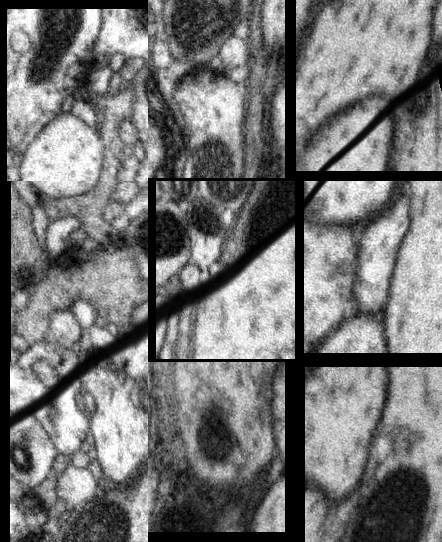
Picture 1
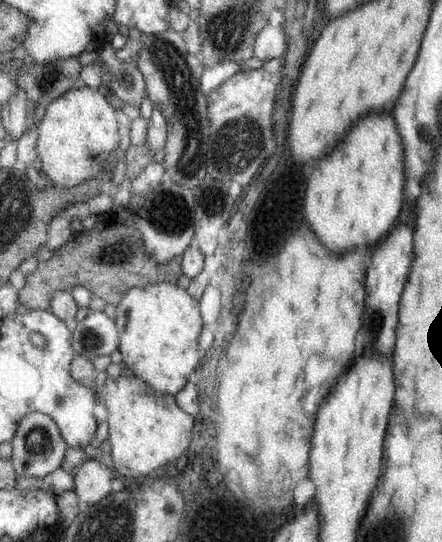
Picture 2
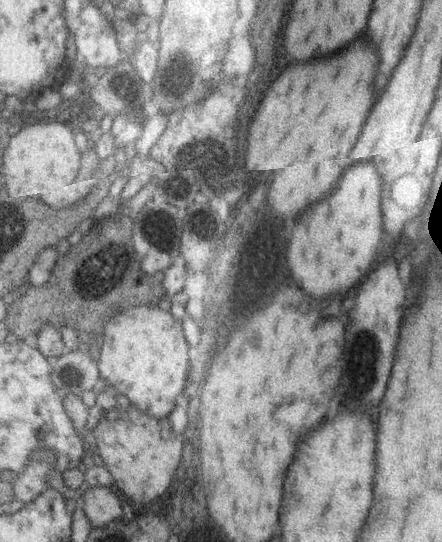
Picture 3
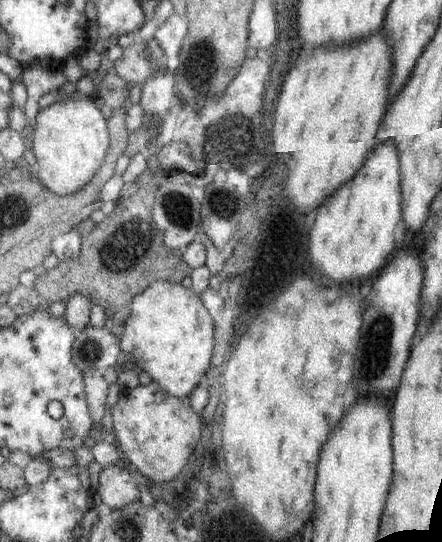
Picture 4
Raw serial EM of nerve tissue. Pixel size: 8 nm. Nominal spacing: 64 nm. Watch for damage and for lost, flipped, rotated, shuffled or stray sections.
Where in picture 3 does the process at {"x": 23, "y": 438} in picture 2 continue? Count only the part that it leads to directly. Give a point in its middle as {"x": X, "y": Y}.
{"x": 32, "y": 481}

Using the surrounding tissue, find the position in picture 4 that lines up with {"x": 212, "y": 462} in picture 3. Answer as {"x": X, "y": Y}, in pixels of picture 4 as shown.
{"x": 237, "y": 439}

